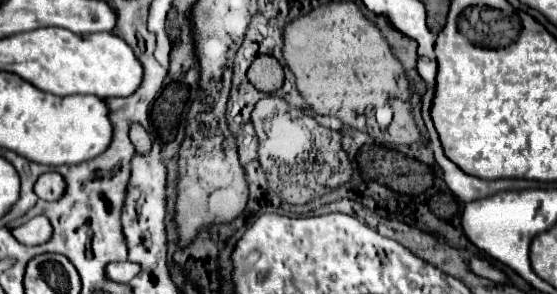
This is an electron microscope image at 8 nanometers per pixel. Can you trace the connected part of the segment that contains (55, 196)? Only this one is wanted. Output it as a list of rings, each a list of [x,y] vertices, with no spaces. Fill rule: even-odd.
[[[56,171],[44,173],[44,175],[38,177],[38,181],[34,185],[34,193],[44,201],[58,201],[66,193],[66,181]]]

